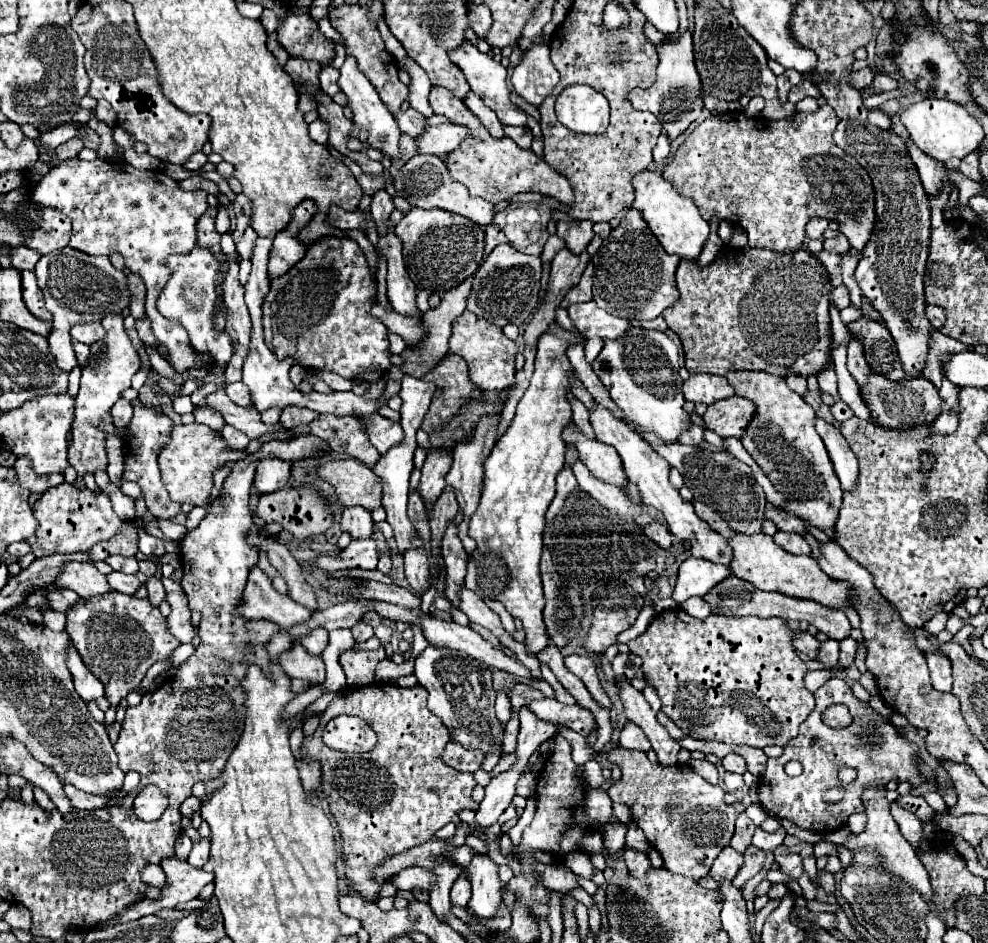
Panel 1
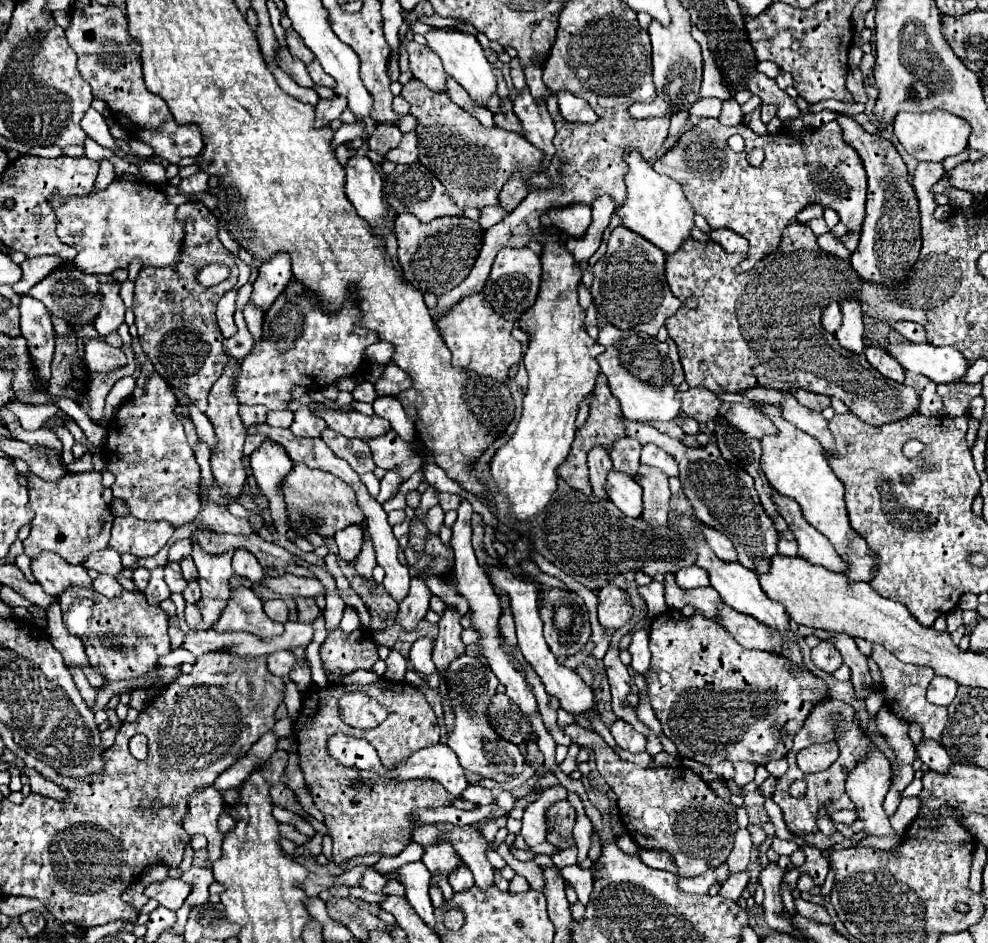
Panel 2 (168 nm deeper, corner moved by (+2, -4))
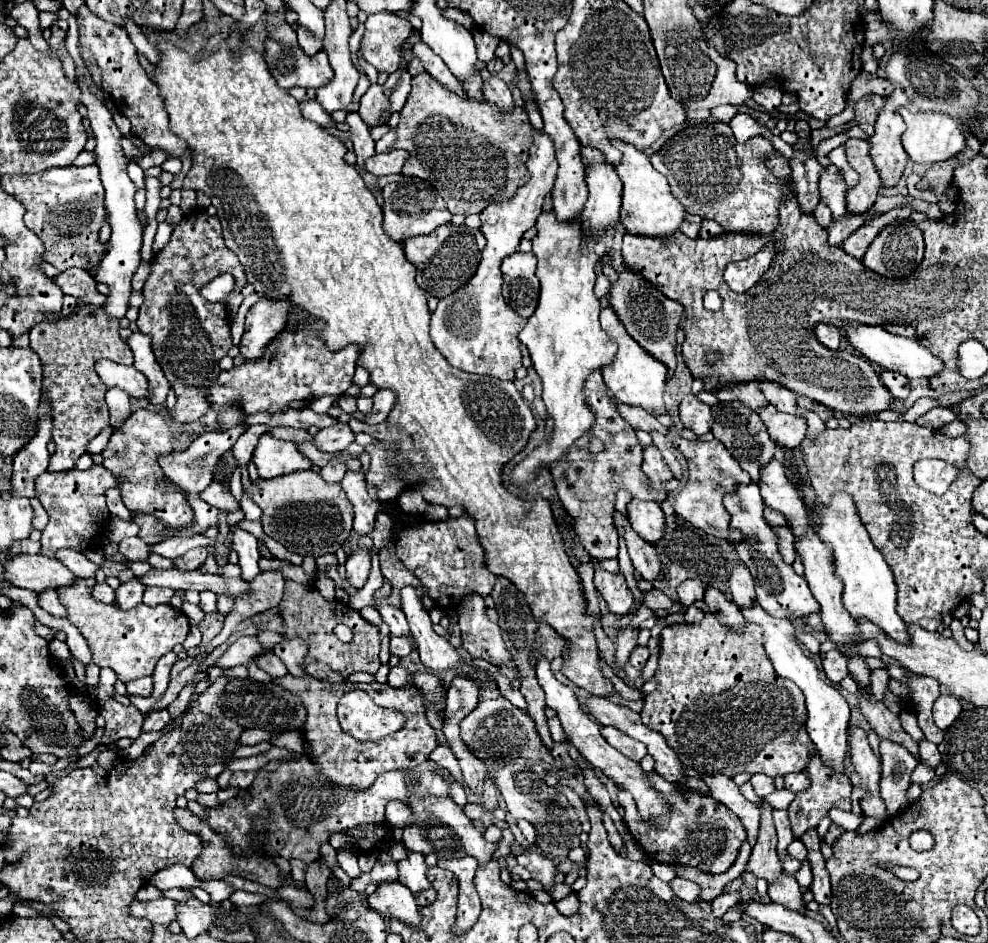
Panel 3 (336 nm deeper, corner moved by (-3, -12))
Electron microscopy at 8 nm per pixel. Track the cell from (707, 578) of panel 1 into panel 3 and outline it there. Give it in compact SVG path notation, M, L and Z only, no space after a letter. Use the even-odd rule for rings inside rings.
M691 579L691 581L683 581L679 587L677 587L677 597L679 597L679 603L689 607L691 603L699 601L701 595L705 593L705 585L699 581L699 579Z

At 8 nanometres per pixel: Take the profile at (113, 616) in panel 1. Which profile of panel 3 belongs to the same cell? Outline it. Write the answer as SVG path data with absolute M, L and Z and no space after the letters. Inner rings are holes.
M75 577L73 585L57 589L57 597L67 609L67 619L81 631L91 649L93 663L99 667L111 667L123 683L151 675L159 657L187 639L189 619L183 611L173 609L171 605L149 607L139 603L129 611L121 611L115 605L97 603L89 599L89 591L95 583L95 577Z

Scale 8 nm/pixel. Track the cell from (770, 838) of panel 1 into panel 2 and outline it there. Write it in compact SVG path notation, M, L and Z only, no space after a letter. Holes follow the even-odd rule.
M776 835L772 837L772 845L770 845L778 855L792 855L796 849L798 849L798 845L794 843L794 841L782 841L782 839L778 839Z

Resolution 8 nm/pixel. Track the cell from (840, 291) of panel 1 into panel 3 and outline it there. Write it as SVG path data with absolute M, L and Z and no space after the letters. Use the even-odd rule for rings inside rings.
M817 323L817 325L815 325L815 337L817 337L817 341L823 343L827 349L837 349L837 347L839 347L841 333L839 333L839 329L833 327L833 325Z

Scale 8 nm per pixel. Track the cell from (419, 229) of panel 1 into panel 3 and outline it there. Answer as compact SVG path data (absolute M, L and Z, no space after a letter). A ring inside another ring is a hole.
M445 223L429 235L411 237L405 241L405 255L417 267L417 285L435 297L447 297L459 287L463 287L475 273L481 251L485 247L485 237L479 229L467 225Z

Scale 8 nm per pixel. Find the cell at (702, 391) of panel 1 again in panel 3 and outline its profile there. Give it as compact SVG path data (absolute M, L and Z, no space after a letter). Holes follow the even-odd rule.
M687 395L681 401L679 417L681 417L681 423L685 425L685 429L693 431L695 435L703 435L703 433L711 431L711 425L713 425L711 409L709 409L709 405L701 403L695 395Z

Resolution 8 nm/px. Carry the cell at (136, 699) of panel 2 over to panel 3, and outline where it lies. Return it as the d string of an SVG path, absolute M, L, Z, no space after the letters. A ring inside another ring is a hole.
M107 699L99 711L105 719L105 733L101 737L101 745L119 741L121 737L137 739L141 735L143 715L133 705L121 705L115 699Z

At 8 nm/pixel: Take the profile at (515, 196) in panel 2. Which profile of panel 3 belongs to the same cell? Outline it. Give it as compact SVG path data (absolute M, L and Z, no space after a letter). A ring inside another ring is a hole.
M535 131L527 169L531 173L529 183L523 185L509 203L489 205L481 213L481 233L487 239L487 247L481 253L481 263L473 279L455 293L439 299L439 305L431 315L431 341L451 367L505 381L515 381L515 369L521 367L521 343L517 335L525 327L527 319L517 315L501 297L501 261L519 251L523 233L535 225L543 211L543 199L553 189L557 161L553 155L553 141L545 133Z

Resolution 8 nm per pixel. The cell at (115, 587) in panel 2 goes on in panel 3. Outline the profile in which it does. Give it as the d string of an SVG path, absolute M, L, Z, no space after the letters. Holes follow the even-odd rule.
M97 583L93 589L91 589L91 597L99 603L113 603L113 589L107 585L107 583Z

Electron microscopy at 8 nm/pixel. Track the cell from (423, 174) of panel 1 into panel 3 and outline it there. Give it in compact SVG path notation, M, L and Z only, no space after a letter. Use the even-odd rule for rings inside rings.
M401 177L397 183L387 183L383 187L383 231L397 243L403 243L415 235L427 235L435 231L439 225L451 221L451 213L443 201L443 197L423 179Z

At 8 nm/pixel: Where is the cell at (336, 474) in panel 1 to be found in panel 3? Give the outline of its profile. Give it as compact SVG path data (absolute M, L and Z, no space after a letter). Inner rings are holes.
M315 469L289 473L275 479L259 477L245 491L263 511L261 525L265 533L291 553L299 553L303 557L335 553L353 529L353 505L345 491L341 485L327 485Z

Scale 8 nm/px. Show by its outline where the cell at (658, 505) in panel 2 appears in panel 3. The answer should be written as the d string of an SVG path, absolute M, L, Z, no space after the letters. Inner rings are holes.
M655 445L643 447L643 473L649 477L651 487L657 491L665 491L663 481L673 477L669 465L663 461L663 457Z

